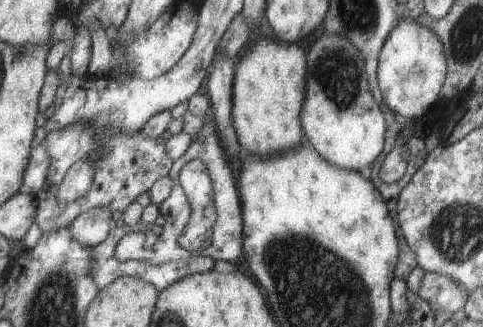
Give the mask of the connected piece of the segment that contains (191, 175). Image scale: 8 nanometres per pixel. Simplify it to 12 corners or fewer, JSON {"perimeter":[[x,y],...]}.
{"perimeter":[[202,160],[182,168],[192,206],[181,248],[209,248],[218,214],[212,178]]}

